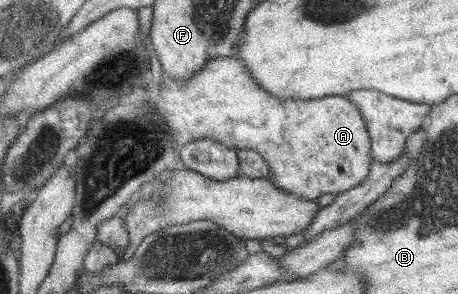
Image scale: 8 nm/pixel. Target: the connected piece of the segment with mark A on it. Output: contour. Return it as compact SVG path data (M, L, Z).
M232 56L213 57L206 63L191 80L175 82L164 77L158 86L159 92L153 97L147 97L147 86L143 86L142 100L148 102L156 116L166 124L173 146L180 148L193 139L209 138L227 148L251 149L265 161L267 179L275 188L305 200L314 200L321 194L345 192L367 178L372 161L370 138L365 121L346 95L324 96L321 100L279 100L257 85Z

